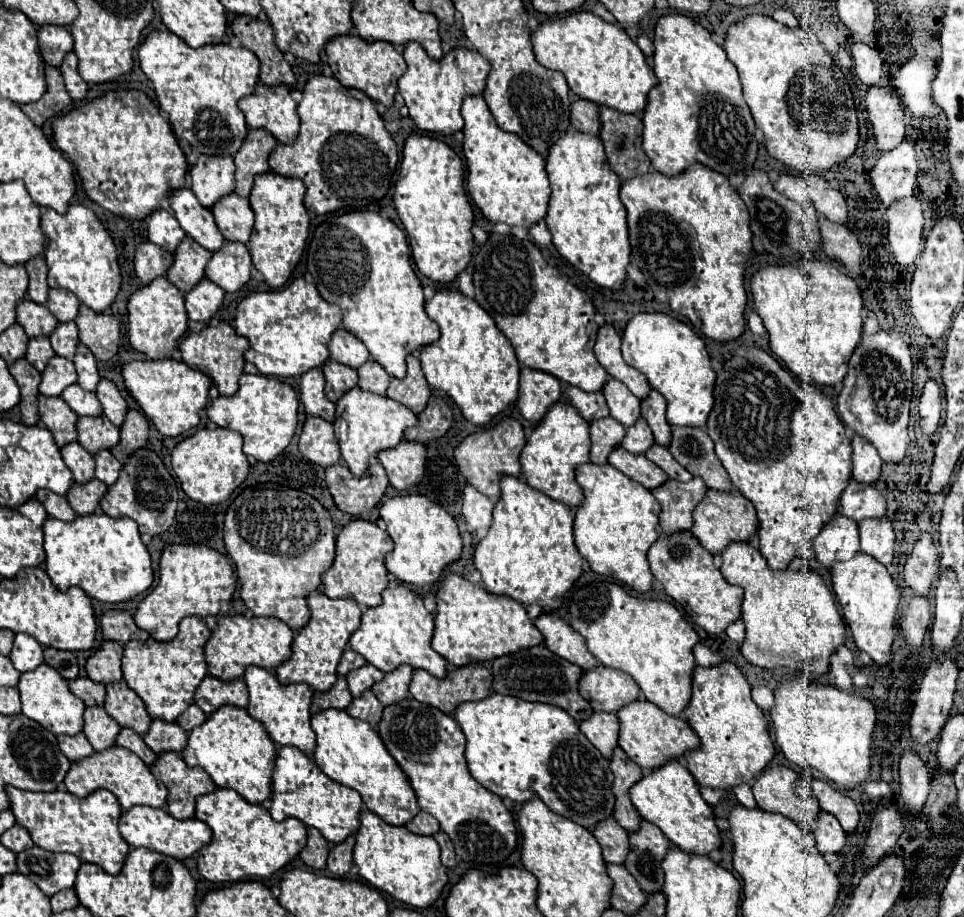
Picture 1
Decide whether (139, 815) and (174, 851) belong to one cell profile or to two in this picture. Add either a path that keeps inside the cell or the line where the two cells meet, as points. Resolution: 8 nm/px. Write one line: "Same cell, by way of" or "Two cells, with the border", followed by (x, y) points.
Same cell, by way of (154, 838), (160, 847)

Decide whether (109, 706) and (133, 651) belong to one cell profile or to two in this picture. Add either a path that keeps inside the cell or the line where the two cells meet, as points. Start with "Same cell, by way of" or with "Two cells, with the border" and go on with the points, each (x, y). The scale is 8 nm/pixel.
Two cells, with the border (123, 681), (126, 681), (126, 684), (142, 699), (142, 702), (146, 705), (149, 717), (153, 718), (153, 720)

